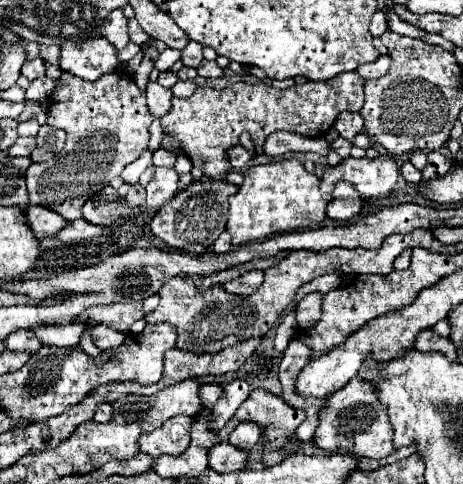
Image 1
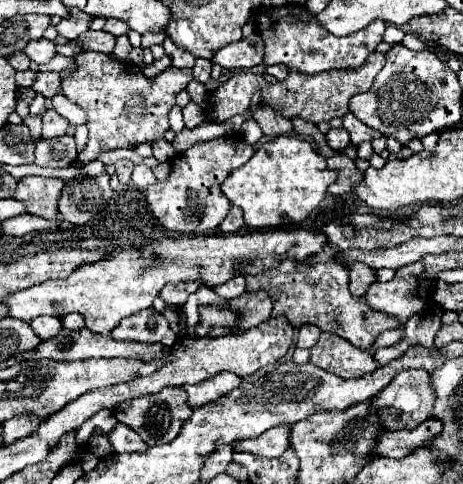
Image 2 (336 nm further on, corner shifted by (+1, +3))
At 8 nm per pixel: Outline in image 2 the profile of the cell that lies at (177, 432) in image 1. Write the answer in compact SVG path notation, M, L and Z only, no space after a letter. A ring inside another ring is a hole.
M163 388L163 392L155 396L141 396L119 404L115 408L115 418L133 428L147 446L157 446L171 442L179 434L181 426L189 420L191 412L193 410L187 408L187 394L181 388Z

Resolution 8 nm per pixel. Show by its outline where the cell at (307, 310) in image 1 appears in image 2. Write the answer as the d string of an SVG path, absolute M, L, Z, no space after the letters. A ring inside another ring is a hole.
M367 264L349 266L349 288L353 296L363 296L371 282L375 282L375 270L371 270Z

